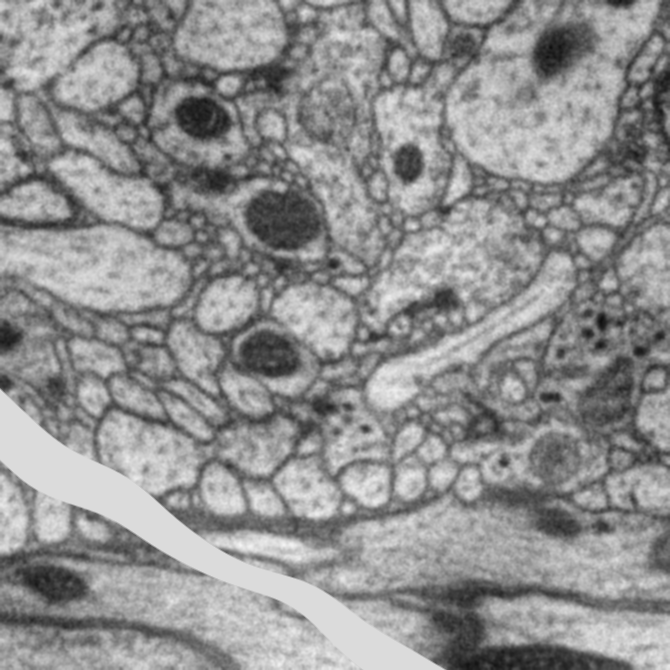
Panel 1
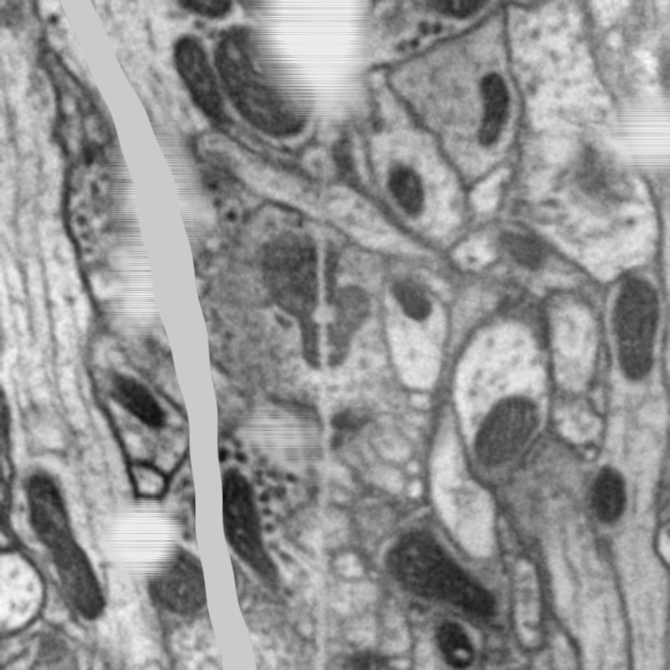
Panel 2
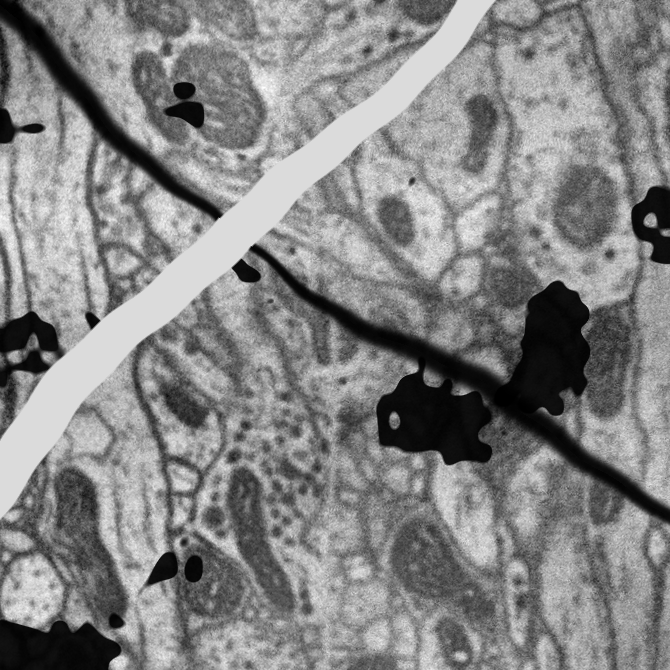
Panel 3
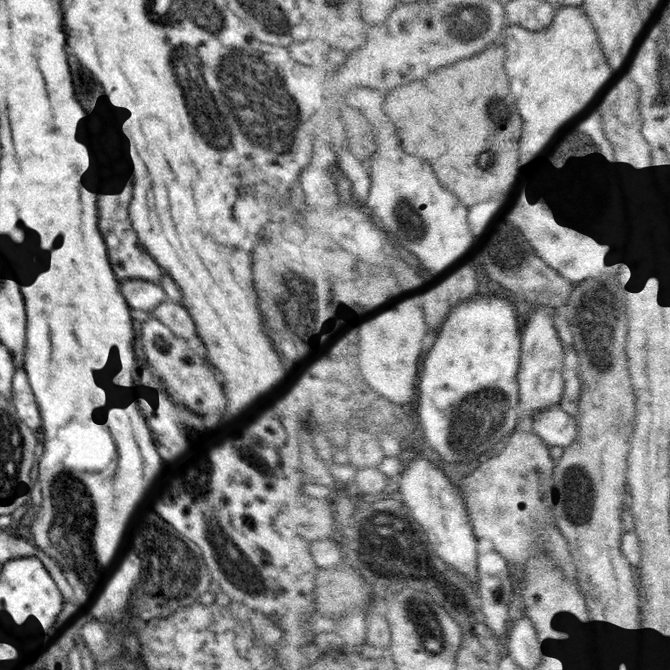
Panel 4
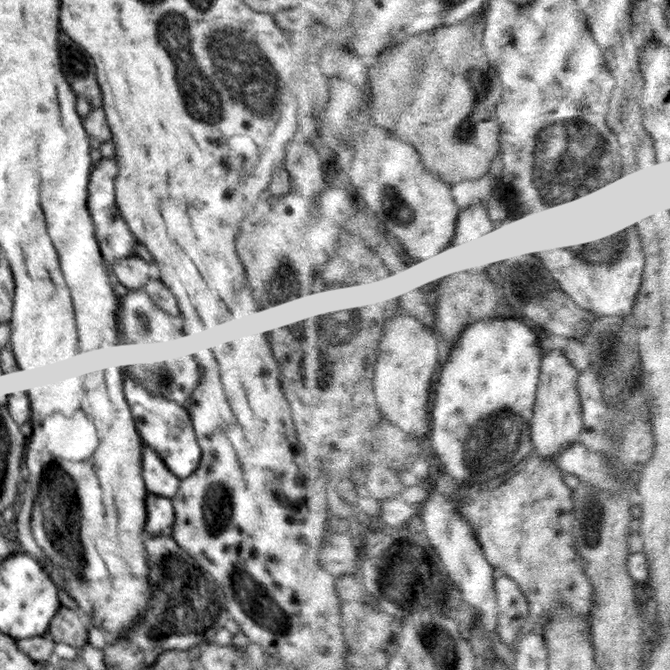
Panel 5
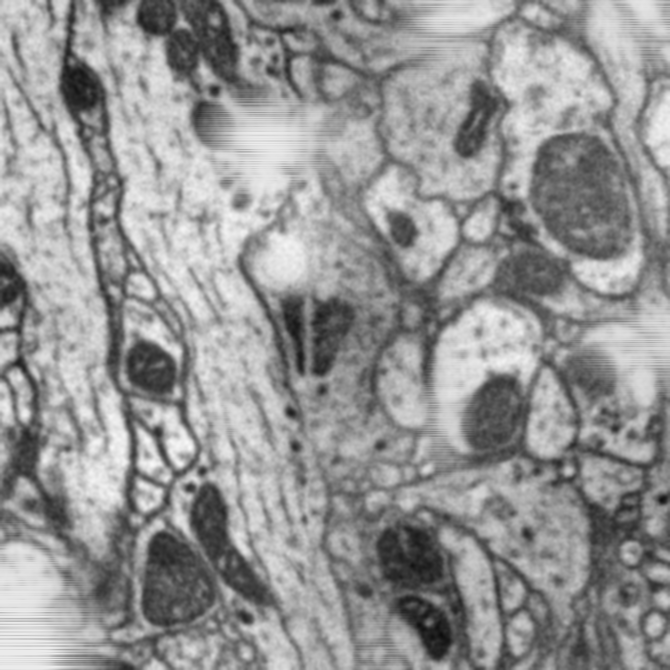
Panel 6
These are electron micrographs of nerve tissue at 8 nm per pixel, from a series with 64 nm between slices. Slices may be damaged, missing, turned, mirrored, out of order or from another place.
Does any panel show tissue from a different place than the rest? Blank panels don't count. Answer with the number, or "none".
1

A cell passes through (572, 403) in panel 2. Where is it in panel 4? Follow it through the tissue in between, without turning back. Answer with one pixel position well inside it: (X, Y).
(556, 425)

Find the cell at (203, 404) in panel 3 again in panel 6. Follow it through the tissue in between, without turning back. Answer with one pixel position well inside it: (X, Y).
(165, 419)

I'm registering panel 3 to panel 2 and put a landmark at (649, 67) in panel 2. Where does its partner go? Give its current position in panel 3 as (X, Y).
(651, 85)

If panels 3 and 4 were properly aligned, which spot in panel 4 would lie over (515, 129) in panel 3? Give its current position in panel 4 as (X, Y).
(526, 127)

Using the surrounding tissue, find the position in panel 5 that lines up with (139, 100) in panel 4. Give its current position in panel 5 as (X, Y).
(127, 73)

